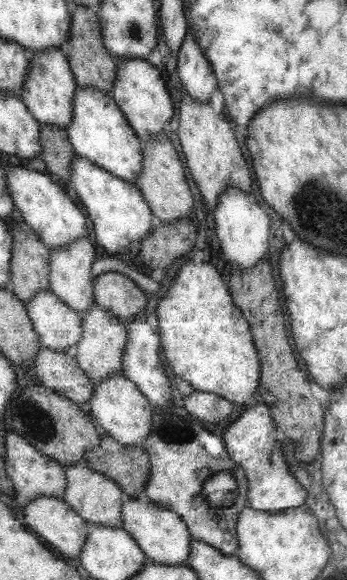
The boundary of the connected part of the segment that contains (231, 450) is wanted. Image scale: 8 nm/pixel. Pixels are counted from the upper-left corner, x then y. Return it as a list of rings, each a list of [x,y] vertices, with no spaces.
[[[254,402],[246,406],[239,418],[231,424],[224,425],[219,434],[226,443],[228,457],[240,465],[247,475],[250,508],[264,512],[278,512],[302,506],[306,495],[302,491],[304,487],[294,479],[282,455],[278,453],[274,439],[274,421],[267,405]]]

